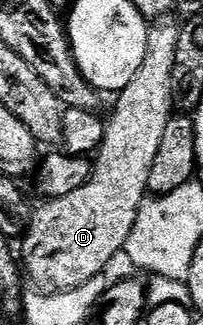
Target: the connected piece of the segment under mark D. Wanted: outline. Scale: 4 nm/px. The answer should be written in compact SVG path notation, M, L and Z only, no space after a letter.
M163 19L149 26L144 63L140 63L140 71L132 75L132 83L128 83L128 87L117 94L114 114L108 117L106 134L92 161L90 180L84 183L84 187L72 191L72 195L51 197L45 202L47 205L39 209L37 206L33 210L30 226L20 241L20 265L29 284L30 281L34 284L31 286L55 293L71 292L105 274L114 256L123 252L137 212L148 197L148 175L152 171L152 163L156 163L160 139L164 139L164 127L168 127L168 119L172 116L173 109L170 108L176 105L176 83L172 79L172 67L176 61L179 32L179 22L174 22L174 19Z

